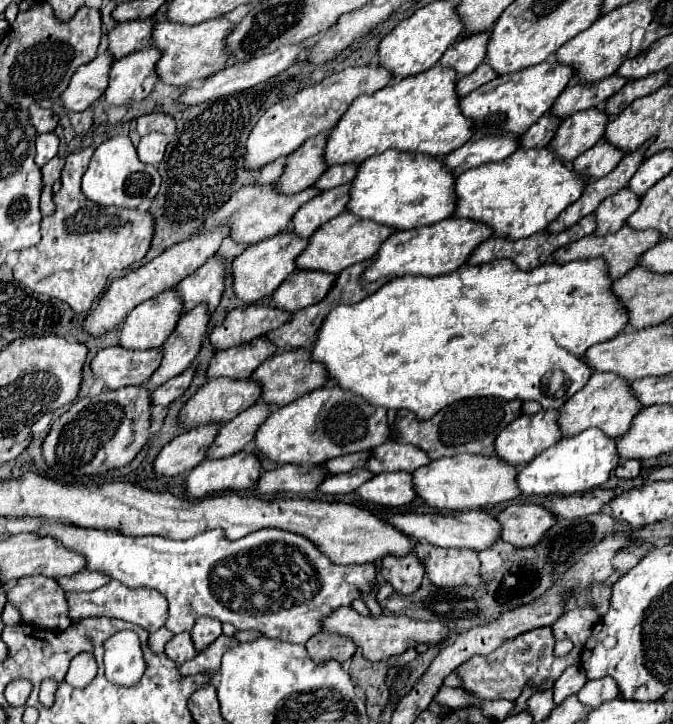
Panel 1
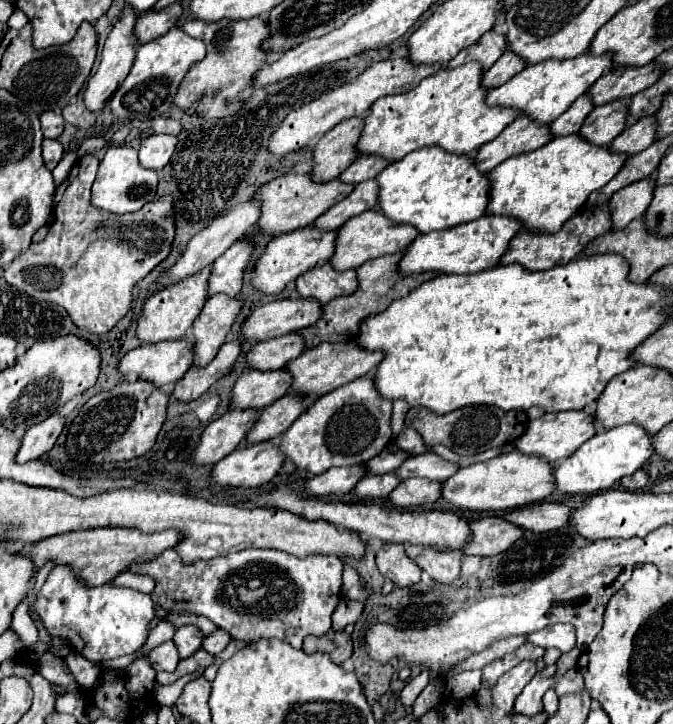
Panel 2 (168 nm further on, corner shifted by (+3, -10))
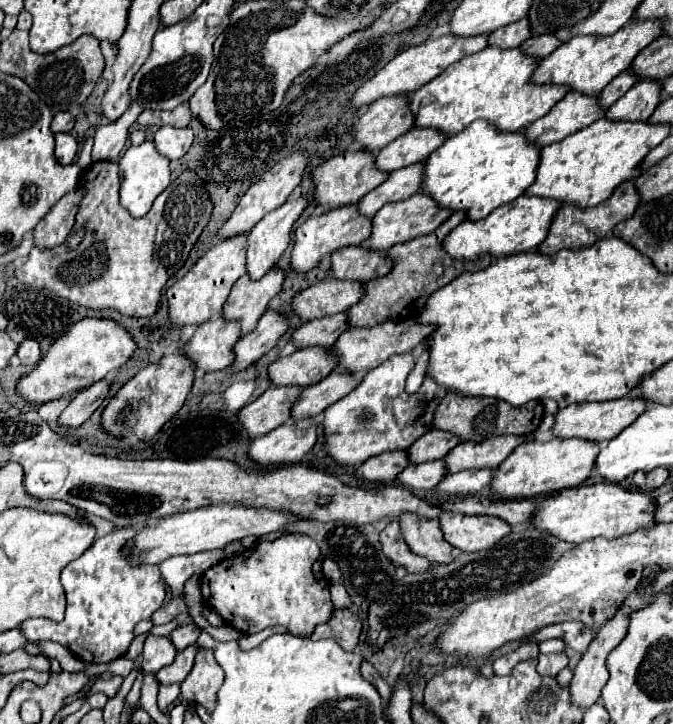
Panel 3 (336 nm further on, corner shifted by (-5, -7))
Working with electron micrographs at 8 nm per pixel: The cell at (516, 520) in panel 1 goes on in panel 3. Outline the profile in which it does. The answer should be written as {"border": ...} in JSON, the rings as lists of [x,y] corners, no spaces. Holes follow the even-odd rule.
{"border":[[[444,511],[444,519],[440,519],[440,527],[442,527],[448,543],[452,543],[452,547],[456,547],[460,551],[486,551],[510,533],[510,525],[498,517],[464,515],[464,513],[448,513],[448,511]]]}

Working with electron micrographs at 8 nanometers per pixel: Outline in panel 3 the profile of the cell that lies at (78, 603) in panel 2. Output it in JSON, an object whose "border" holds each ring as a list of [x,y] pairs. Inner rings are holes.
{"border":[[[114,529],[68,563],[60,575],[66,596],[64,621],[28,619],[20,625],[24,635],[30,641],[56,641],[86,663],[108,663],[122,657],[134,639],[134,627],[142,619],[150,619],[166,597],[158,567],[130,567],[126,557],[120,555],[120,547],[134,533],[134,529]]]}

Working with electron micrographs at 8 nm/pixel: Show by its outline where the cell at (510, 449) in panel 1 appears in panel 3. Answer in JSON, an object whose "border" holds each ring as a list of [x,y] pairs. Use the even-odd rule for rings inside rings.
{"border":[[[622,397],[614,401],[600,401],[600,403],[574,403],[556,413],[552,433],[560,439],[584,439],[594,443],[604,443],[616,437],[624,427],[628,427],[642,411],[646,409],[646,403],[638,397]]]}

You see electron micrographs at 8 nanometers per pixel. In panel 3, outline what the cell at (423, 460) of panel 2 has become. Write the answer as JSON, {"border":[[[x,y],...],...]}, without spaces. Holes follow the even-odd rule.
{"border":[[[504,435],[480,443],[460,443],[442,461],[448,473],[456,473],[462,469],[490,469],[504,461],[508,453],[512,453],[512,449],[522,441],[526,441],[526,437]]]}

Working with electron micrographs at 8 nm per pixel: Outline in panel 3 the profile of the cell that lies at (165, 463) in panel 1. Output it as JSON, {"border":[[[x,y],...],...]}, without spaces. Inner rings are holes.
{"border":[[[270,387],[256,401],[238,411],[238,423],[250,439],[270,433],[290,417],[290,407],[296,401],[300,387]]]}

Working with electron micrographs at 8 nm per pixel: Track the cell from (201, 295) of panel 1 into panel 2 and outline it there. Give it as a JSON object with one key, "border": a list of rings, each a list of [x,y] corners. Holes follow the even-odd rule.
{"border":[[[250,238],[238,240],[234,246],[230,246],[216,262],[214,272],[208,280],[208,296],[224,292],[228,296],[238,296],[242,290],[242,278],[248,268],[248,262],[254,254],[254,246]]]}

